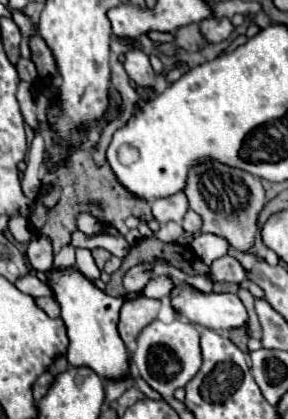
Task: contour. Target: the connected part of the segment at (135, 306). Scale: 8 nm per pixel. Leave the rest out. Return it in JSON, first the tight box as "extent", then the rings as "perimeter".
{"extent":[119,297,161,345],"perimeter":[[[139,297],[123,303],[119,315],[119,335],[125,341],[125,345],[135,341],[141,329],[157,319],[159,309],[161,309],[161,301],[147,297]]]}

